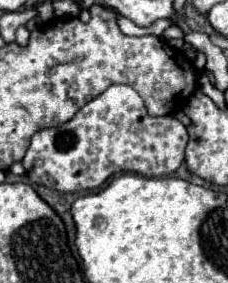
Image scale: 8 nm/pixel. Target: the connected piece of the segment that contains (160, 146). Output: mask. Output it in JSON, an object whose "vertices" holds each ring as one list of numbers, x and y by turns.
{"vertices":[[110,85,102,95,88,101,68,123,34,133,22,165,32,183,62,193,74,193,74,191,98,189,108,177,118,173,140,173,144,177,170,175,184,161,186,145,188,145,188,131,180,119,172,115,150,117,146,113,142,97,130,85]]}

